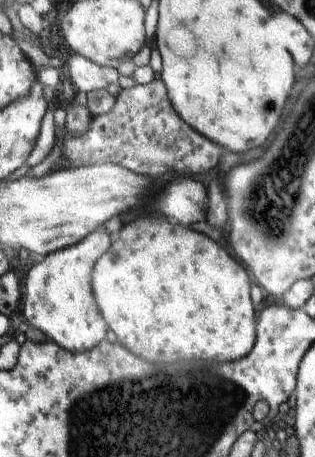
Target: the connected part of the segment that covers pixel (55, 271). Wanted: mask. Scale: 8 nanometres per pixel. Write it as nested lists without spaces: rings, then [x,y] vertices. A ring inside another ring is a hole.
[[[102,227],[76,245],[38,258],[26,276],[22,314],[28,325],[44,332],[48,339],[73,353],[86,353],[98,347],[109,328],[94,300],[91,280],[94,264],[108,248],[111,248],[110,236]]]

